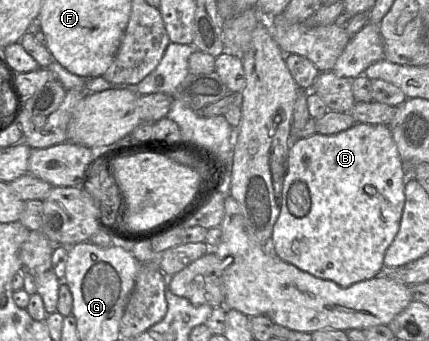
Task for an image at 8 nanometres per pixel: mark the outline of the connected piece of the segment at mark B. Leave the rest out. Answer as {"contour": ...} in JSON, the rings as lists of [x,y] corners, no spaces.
{"contour":[[[357,122],[351,128],[336,134],[315,133],[306,138],[293,139],[288,152],[287,170],[283,180],[281,211],[274,224],[269,245],[282,261],[290,263],[317,278],[331,280],[342,288],[348,288],[355,283],[375,278],[384,269],[385,252],[399,230],[405,204],[406,180],[407,175],[403,169],[403,160],[398,153],[388,125]]]}

